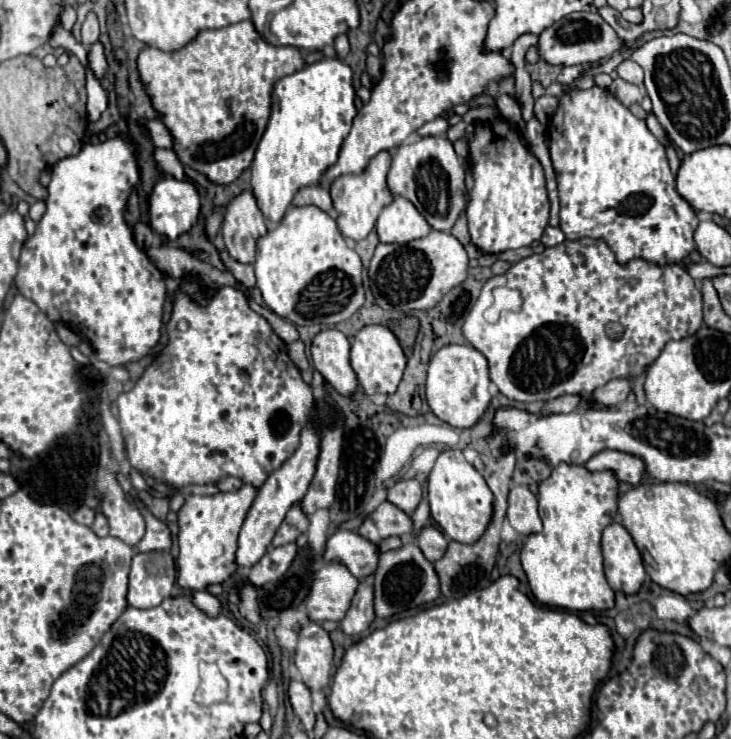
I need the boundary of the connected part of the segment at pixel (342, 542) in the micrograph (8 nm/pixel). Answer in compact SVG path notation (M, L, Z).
M341 529L327 541L325 561L331 559L339 559L357 579L361 579L375 573L379 561L379 547L355 531Z

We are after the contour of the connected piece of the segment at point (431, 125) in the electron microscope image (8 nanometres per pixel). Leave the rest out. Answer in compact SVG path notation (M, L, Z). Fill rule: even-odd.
M437 117L435 121L425 123L417 133L427 137L427 135L445 135L449 131L449 121L445 117Z

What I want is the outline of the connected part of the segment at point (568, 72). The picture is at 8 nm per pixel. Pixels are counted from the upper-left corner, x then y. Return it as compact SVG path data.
M589 63L589 65L575 65L575 67L563 67L561 69L561 73L559 73L559 77L557 77L557 81L559 83L575 83L579 77L581 77L581 71L583 69L587 69L587 67L591 67L591 65L595 65L595 63Z

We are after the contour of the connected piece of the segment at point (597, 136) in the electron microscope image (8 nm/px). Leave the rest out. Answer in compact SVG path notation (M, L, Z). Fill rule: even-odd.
M597 85L591 87L591 89L569 89L569 91L561 91L557 99L559 99L557 111L551 117L551 123L549 123L549 129L547 129L547 147L549 147L551 163L553 163L553 169L555 169L555 175L557 175L557 191L559 191L559 203L561 203L561 211L559 211L561 225L559 225L559 229L565 233L565 237L567 239L581 239L581 237L603 239L611 247L611 251L615 253L615 257L617 257L617 261L621 265L625 265L627 261L631 261L635 257L641 257L641 259L647 259L647 261L653 261L653 263L661 263L661 265L665 265L665 263L681 263L695 249L693 233L695 233L695 229L699 225L699 219L697 219L695 211L691 209L691 205L675 189L675 179L673 179L669 163L667 163L665 147L651 135L651 131L647 129L645 121L637 119L607 89L601 89Z

